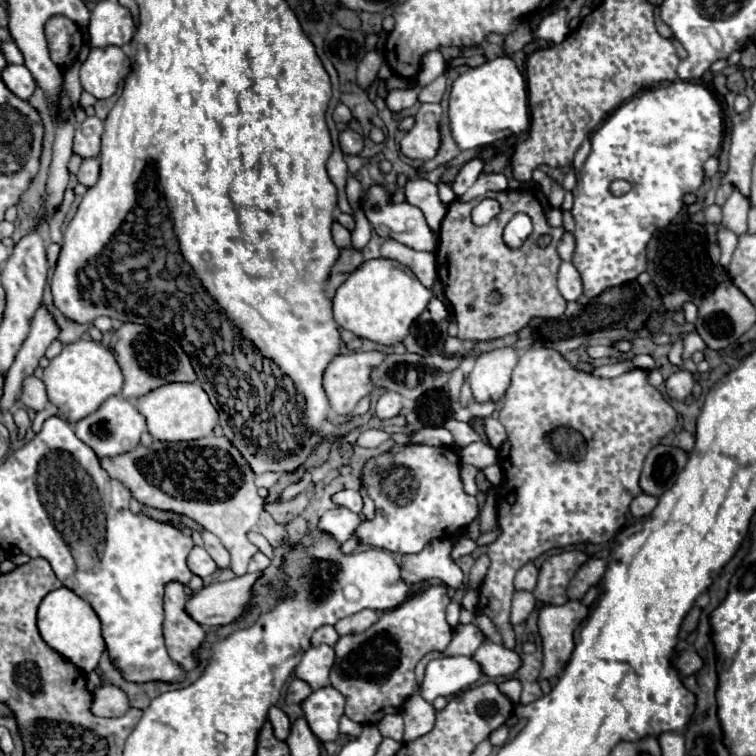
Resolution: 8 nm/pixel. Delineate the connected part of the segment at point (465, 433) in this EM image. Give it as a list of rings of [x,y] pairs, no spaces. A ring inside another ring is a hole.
[[[448,417],[448,421],[446,421],[444,427],[448,427],[452,431],[454,443],[458,443],[458,447],[466,447],[472,441],[480,441],[480,435],[468,423],[458,423],[452,417]]]

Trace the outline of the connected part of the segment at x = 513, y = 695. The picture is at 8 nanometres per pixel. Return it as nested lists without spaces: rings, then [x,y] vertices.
[[[508,679],[506,685],[500,685],[500,691],[504,695],[508,695],[518,705],[520,703],[520,695],[522,695],[522,683],[518,679]]]

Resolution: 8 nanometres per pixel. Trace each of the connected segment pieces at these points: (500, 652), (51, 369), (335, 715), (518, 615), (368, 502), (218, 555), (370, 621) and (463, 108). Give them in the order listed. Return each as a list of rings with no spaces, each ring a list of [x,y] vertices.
[[[490,639],[482,641],[472,659],[482,667],[482,673],[488,677],[512,675],[520,667],[520,657],[512,649],[492,643]]]
[[[80,339],[64,345],[62,353],[56,355],[44,369],[42,381],[46,383],[48,399],[68,421],[78,421],[96,411],[108,397],[118,395],[122,389],[122,369],[116,363],[110,349],[104,349],[92,339]]]
[[[322,687],[320,691],[314,691],[302,703],[302,711],[312,733],[322,743],[338,739],[338,719],[344,713],[344,697],[334,687]]]
[[[516,591],[514,599],[512,599],[512,615],[510,615],[510,623],[512,621],[520,621],[528,617],[528,609],[534,609],[536,599],[532,593],[528,591]]]
[[[363,485],[360,486],[359,490],[360,490],[360,494],[363,498],[363,502],[364,502],[362,514],[366,518],[372,519],[374,517],[375,511],[376,511],[375,504],[372,501],[372,499],[368,496],[367,491]]]
[[[202,531],[202,539],[204,539],[204,549],[210,553],[218,569],[230,569],[230,553],[220,543],[220,539],[216,539],[216,535],[212,535],[210,531]]]
[[[364,609],[364,611],[358,611],[358,613],[350,615],[350,617],[340,619],[340,621],[334,625],[334,629],[338,631],[338,635],[362,633],[362,631],[366,631],[368,627],[372,627],[376,621],[378,621],[376,611],[372,611],[372,609]]]
[[[500,55],[492,61],[486,61],[480,67],[464,71],[450,91],[450,129],[452,137],[460,149],[474,149],[490,145],[508,135],[524,133],[530,125],[528,113],[528,93],[526,79],[518,71],[516,63],[508,55]]]

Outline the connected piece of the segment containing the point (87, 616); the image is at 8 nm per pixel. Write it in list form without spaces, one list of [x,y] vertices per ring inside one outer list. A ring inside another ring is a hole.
[[[60,587],[50,591],[38,607],[38,631],[42,639],[56,649],[62,657],[74,663],[84,673],[92,671],[104,651],[104,639],[100,635],[100,619],[88,601],[78,597],[72,589]]]

